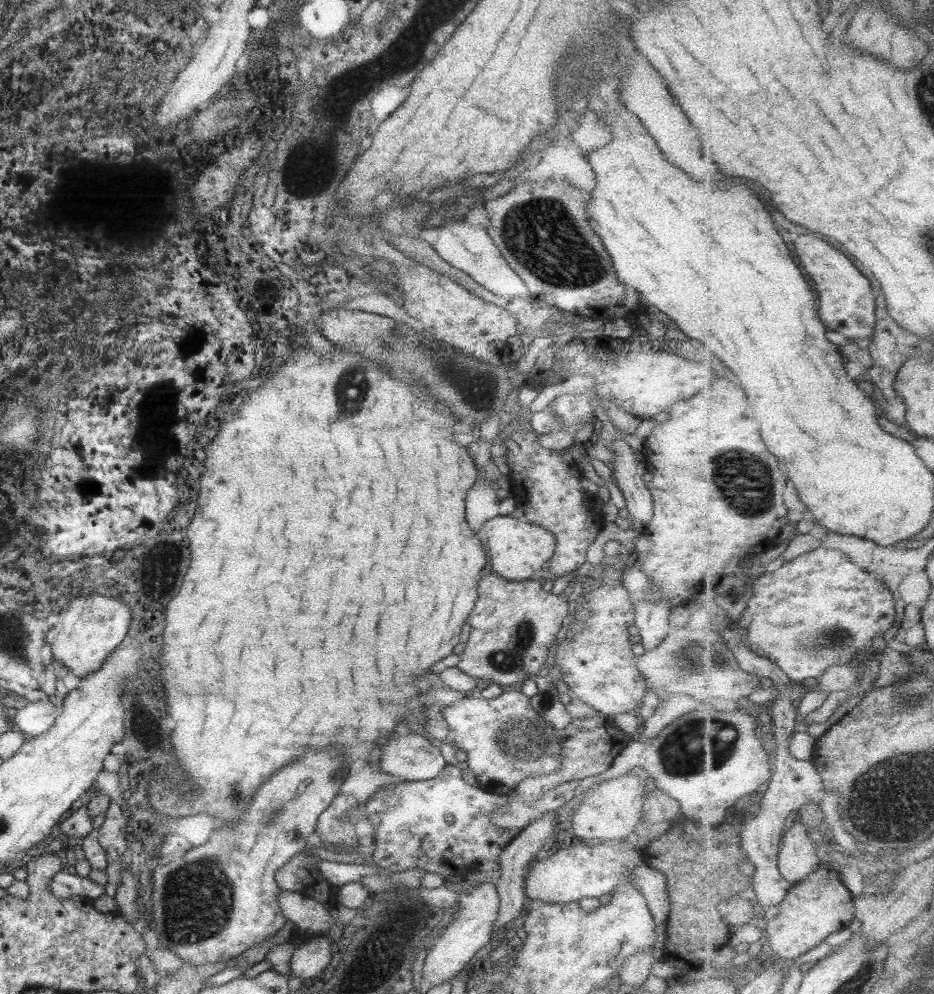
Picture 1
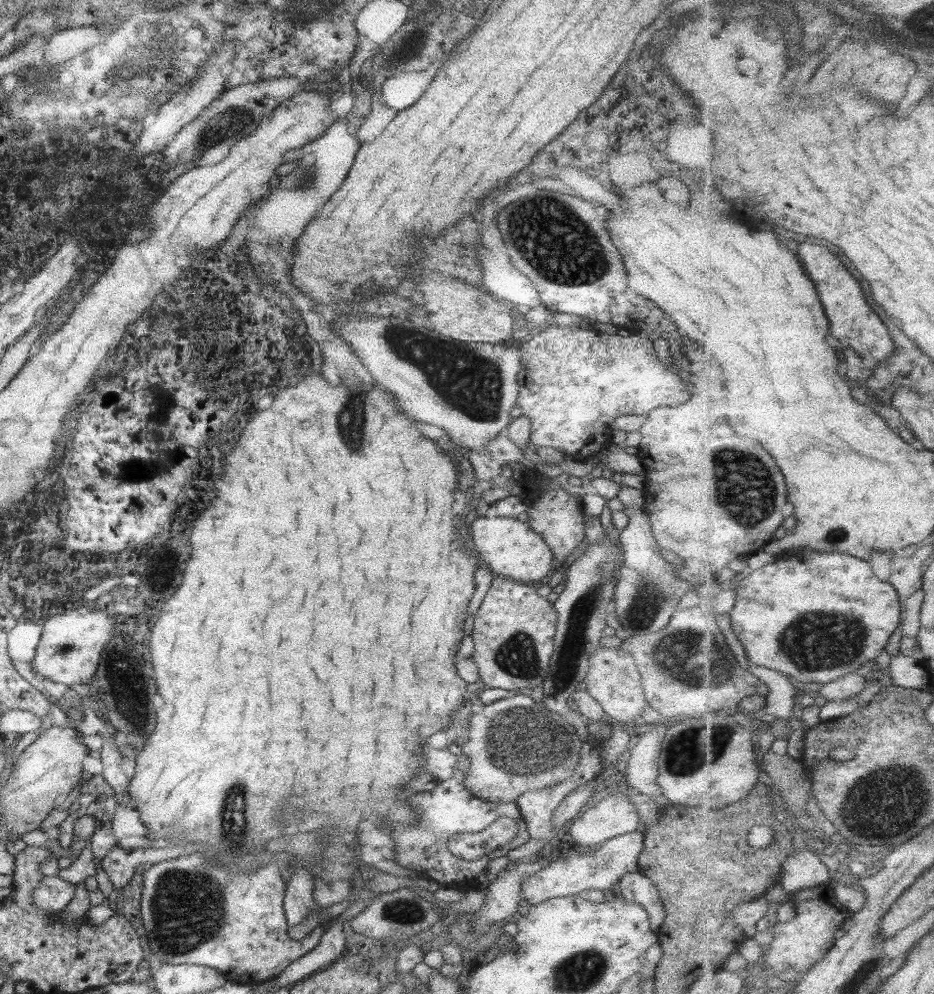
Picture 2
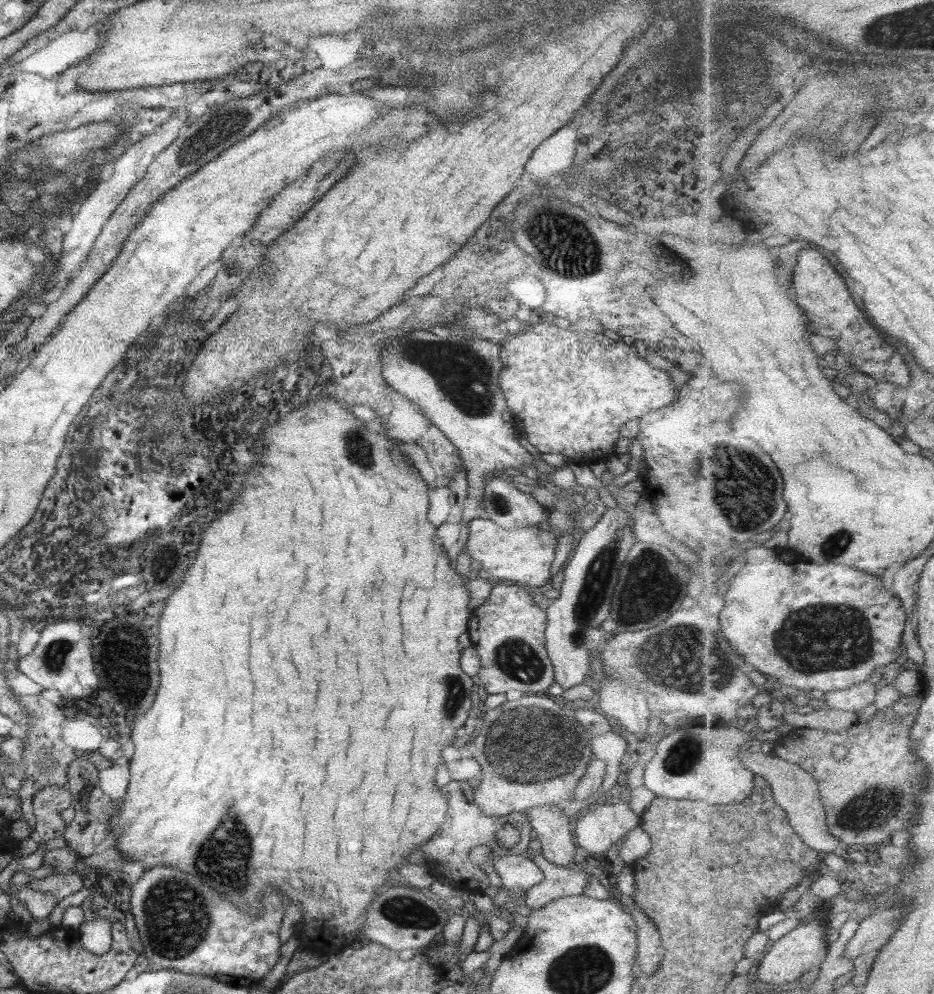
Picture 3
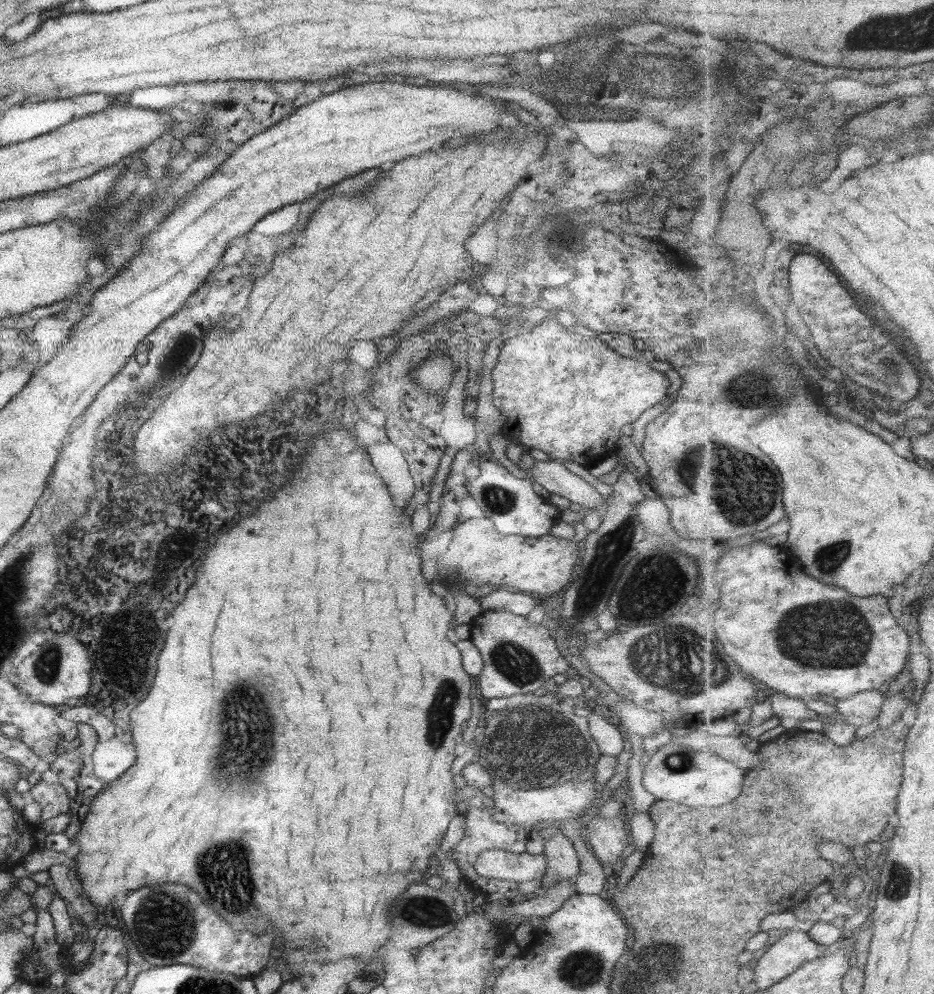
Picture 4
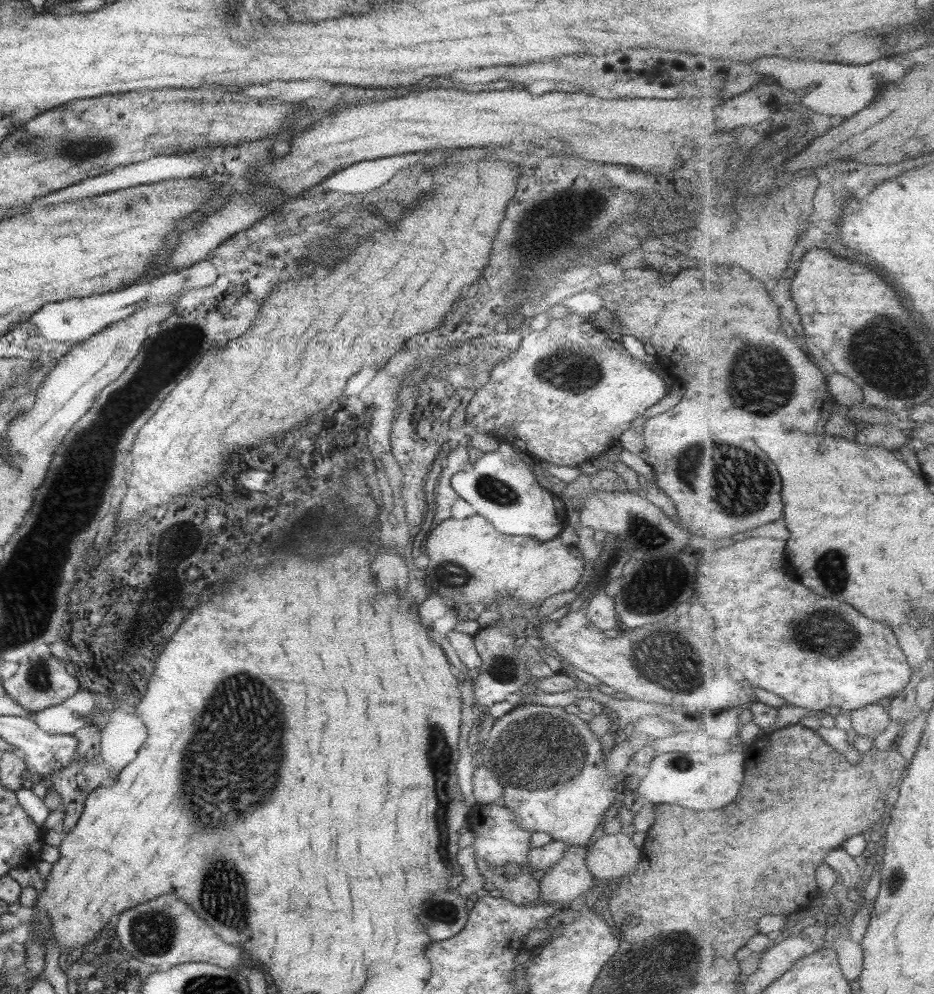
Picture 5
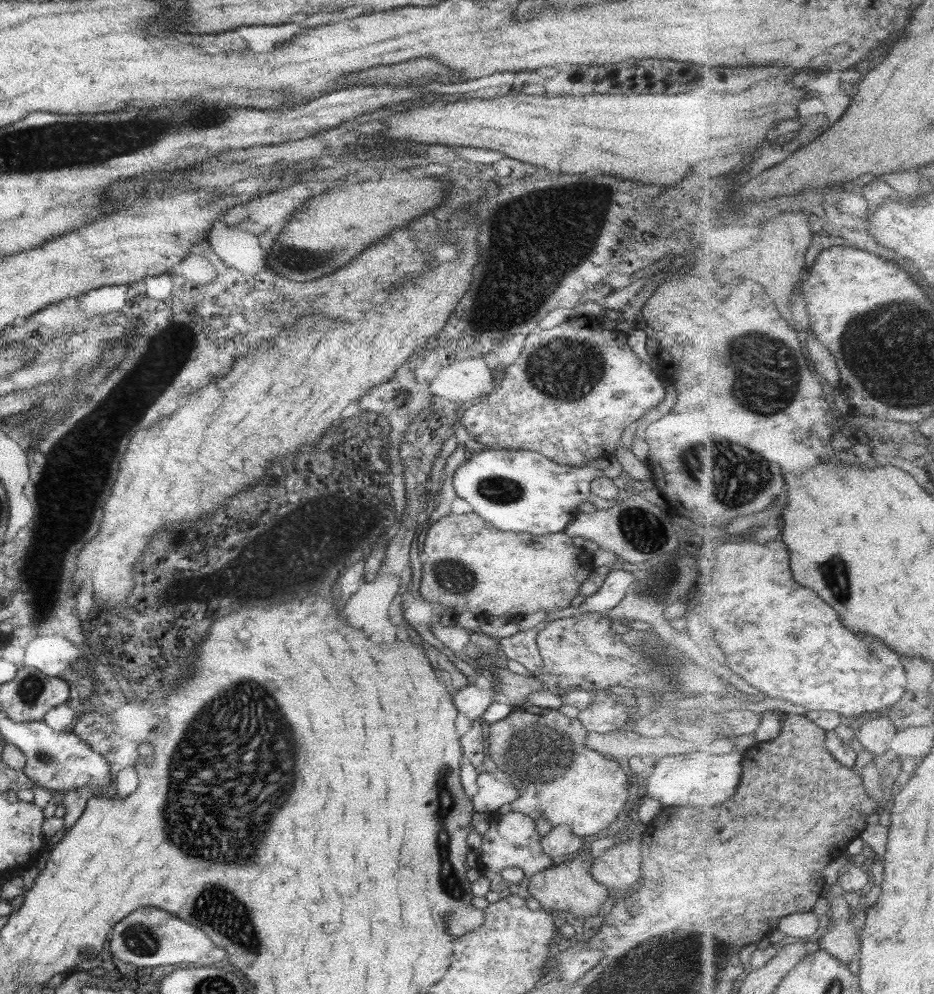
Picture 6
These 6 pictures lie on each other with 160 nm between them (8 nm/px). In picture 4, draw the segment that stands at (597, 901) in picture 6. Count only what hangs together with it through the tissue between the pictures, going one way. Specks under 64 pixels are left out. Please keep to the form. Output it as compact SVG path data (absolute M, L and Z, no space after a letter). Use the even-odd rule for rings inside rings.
M558 833L551 836L548 843L545 844L542 853L545 862L547 862L546 871L543 873L540 889L547 889L559 883L559 881L572 881L580 873L580 865L567 837Z

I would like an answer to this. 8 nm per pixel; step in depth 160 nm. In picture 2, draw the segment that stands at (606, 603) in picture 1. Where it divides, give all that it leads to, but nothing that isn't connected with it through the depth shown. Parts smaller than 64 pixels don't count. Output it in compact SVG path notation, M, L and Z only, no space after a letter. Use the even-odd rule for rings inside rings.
M619 647L615 648L600 648L589 657L589 668L587 674L582 680L585 685L585 692L601 707L602 712L608 718L615 718L621 720L620 724L623 726L630 726L627 720L631 720L633 716L641 716L643 708L647 706L646 699L642 691L642 682L637 667L635 666L633 657Z

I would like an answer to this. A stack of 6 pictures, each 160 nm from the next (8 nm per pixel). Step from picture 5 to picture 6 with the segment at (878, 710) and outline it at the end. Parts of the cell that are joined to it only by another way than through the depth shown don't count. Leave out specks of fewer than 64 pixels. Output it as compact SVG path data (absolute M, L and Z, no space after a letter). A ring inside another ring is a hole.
M885 713L877 719L861 721L857 727L857 738L864 749L879 756L891 749L892 740L899 731Z

